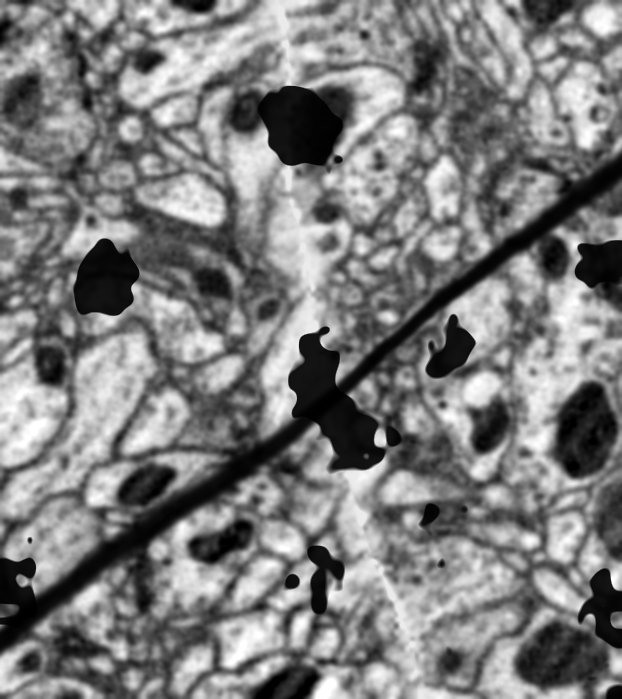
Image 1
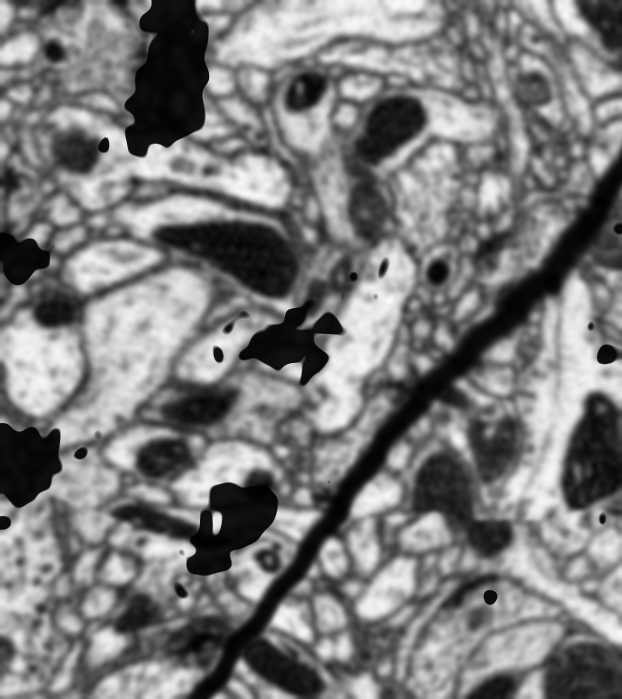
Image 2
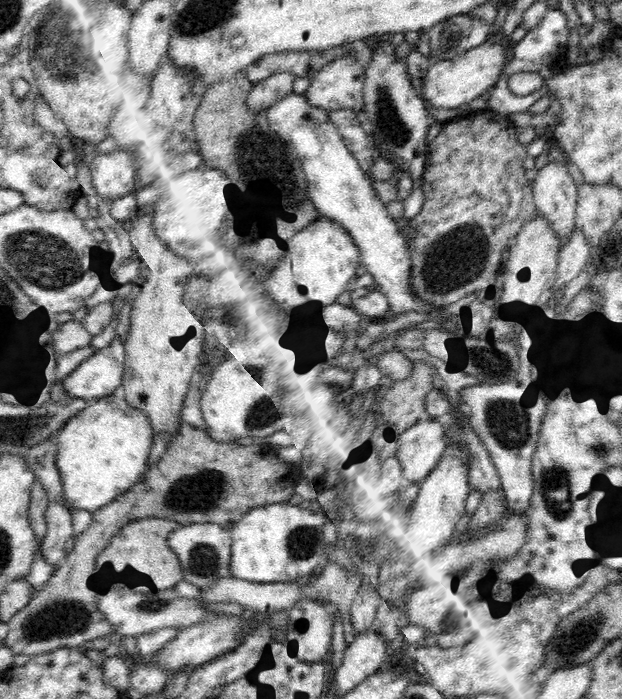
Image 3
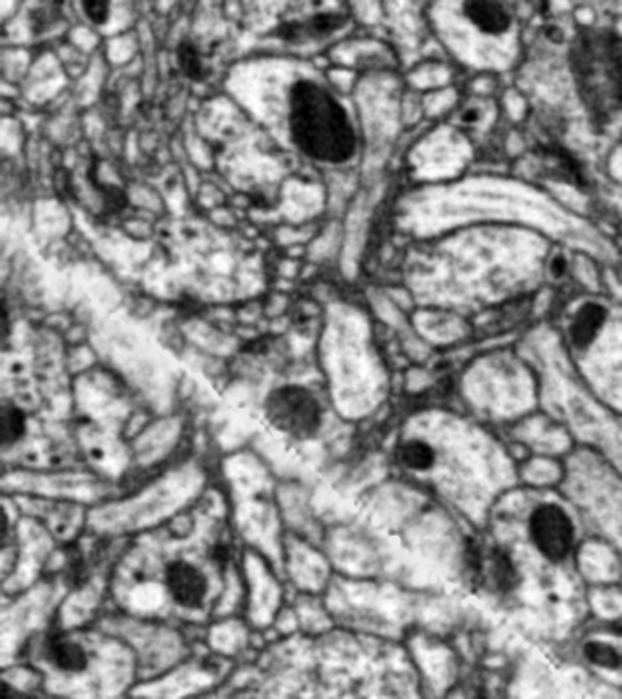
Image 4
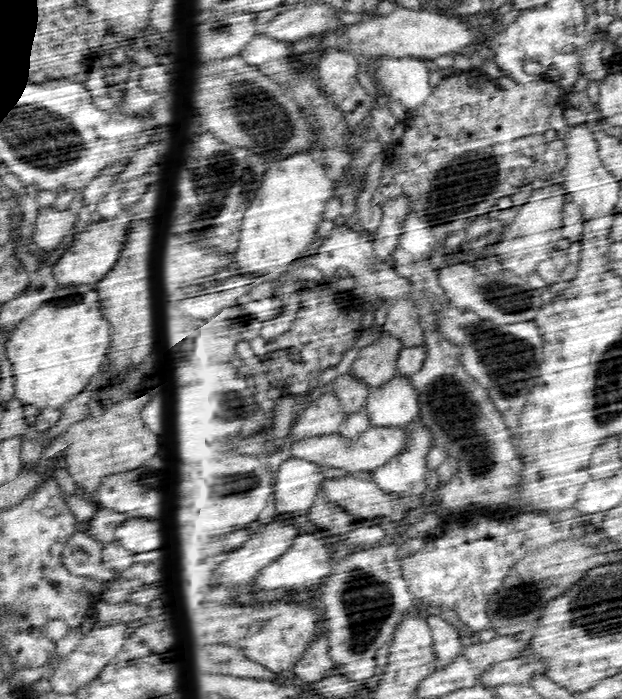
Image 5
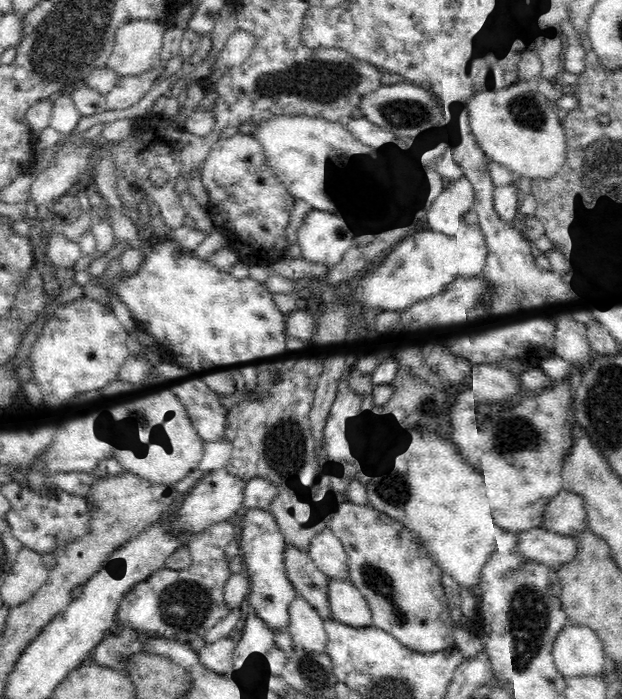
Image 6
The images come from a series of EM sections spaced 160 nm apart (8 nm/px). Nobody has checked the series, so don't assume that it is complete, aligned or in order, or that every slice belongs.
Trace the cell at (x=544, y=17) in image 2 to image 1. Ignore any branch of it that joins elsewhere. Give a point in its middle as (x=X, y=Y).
(x=507, y=33)

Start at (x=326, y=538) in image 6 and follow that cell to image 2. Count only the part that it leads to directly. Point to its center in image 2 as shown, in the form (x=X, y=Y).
(x=335, y=561)

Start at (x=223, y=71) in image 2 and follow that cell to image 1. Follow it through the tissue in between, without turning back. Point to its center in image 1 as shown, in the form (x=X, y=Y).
(x=181, y=109)

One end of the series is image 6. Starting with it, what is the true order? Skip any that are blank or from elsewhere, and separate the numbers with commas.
6, 4, 1, 2, 5, 3

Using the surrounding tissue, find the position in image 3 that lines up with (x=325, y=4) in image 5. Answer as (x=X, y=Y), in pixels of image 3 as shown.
(x=338, y=72)

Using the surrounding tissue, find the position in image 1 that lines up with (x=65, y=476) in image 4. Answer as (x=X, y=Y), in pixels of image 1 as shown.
(x=530, y=481)

